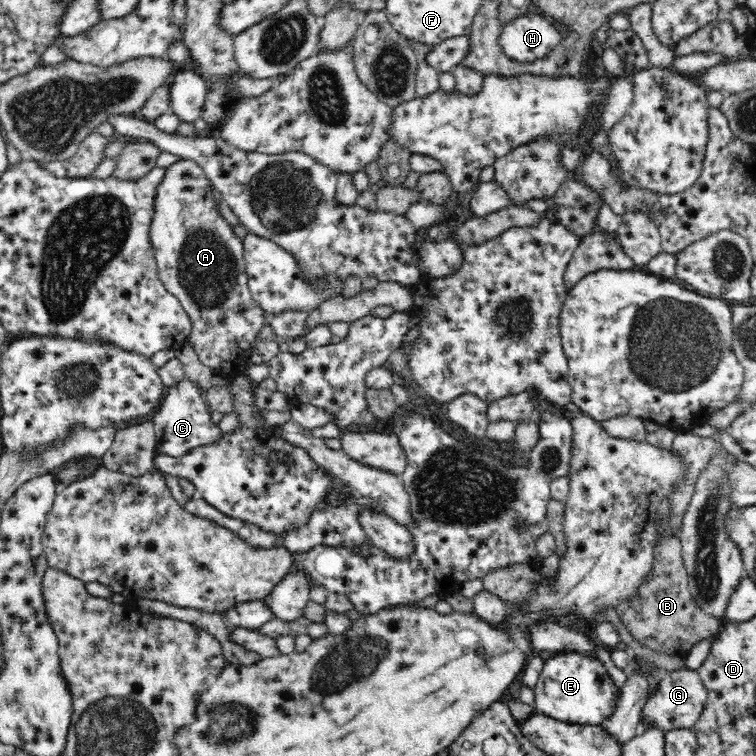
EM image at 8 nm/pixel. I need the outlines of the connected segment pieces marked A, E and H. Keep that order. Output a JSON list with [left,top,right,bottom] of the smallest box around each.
[[150,159,267,377],[533,652,620,725],[498,7,561,63]]

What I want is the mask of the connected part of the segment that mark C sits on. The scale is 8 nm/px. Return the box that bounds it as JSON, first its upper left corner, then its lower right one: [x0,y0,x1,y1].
[152,380,223,458]

